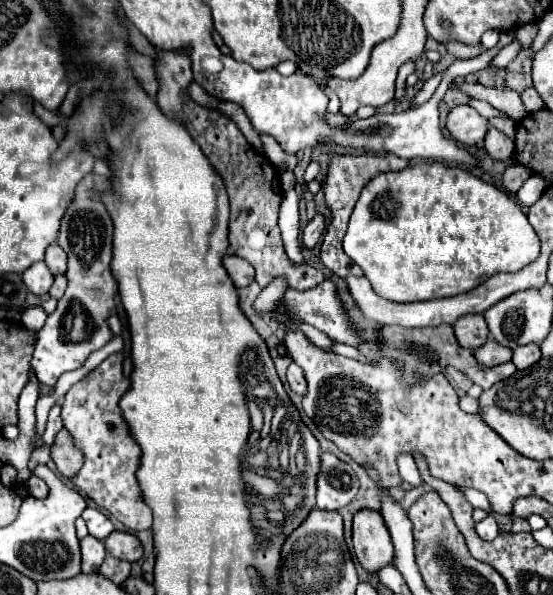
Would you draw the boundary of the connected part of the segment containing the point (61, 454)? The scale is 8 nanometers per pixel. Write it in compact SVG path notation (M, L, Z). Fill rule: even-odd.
M66 429L58 431L50 447L50 457L56 463L58 473L64 475L66 479L70 479L82 467L82 453L78 453L78 449L72 447L70 433L66 433Z

